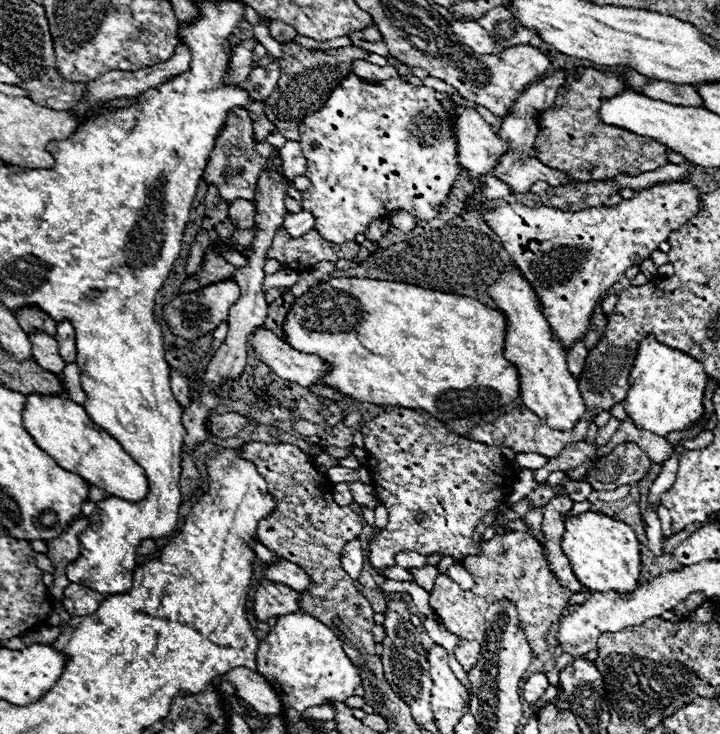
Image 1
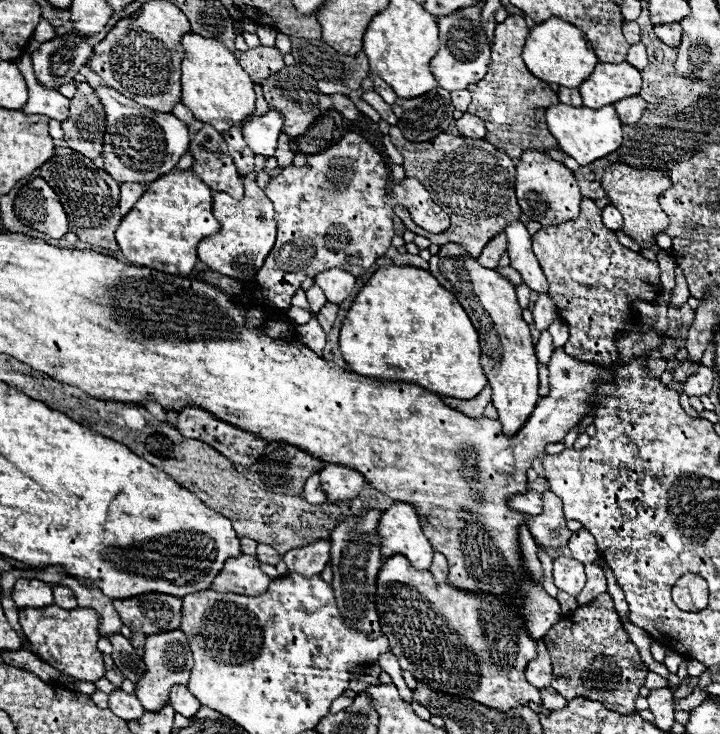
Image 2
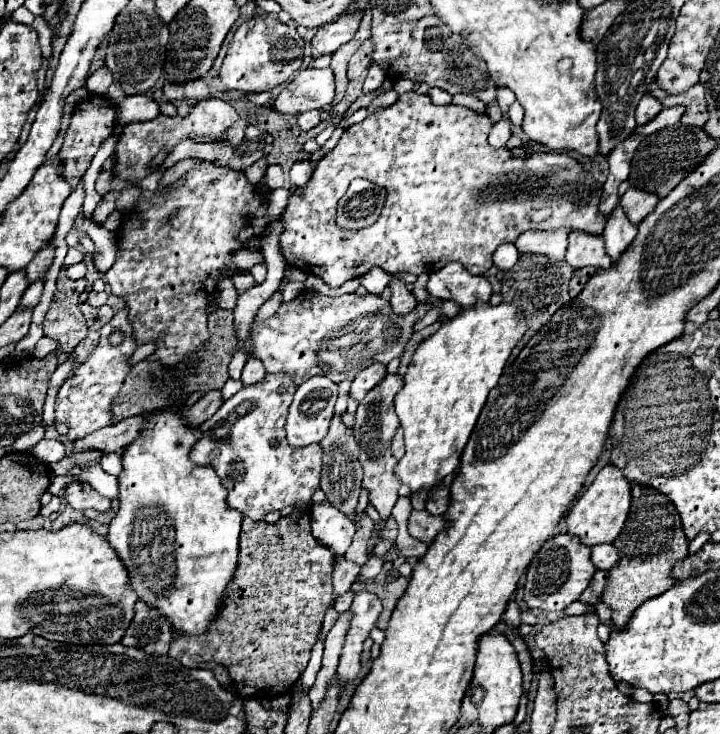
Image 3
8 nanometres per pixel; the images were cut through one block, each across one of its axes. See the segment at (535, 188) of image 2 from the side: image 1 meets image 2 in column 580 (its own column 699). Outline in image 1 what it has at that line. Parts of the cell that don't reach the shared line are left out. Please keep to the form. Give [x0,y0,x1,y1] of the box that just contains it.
[482,182,700,348]

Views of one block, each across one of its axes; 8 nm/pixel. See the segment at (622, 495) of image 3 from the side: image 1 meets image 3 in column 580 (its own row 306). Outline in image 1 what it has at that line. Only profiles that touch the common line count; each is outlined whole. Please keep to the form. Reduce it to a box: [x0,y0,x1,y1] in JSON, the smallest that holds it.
[488,268,584,430]

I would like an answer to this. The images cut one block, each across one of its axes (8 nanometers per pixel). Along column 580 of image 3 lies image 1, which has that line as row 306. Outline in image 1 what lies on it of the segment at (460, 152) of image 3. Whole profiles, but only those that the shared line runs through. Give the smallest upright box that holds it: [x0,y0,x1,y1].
[164,280,240,340]

